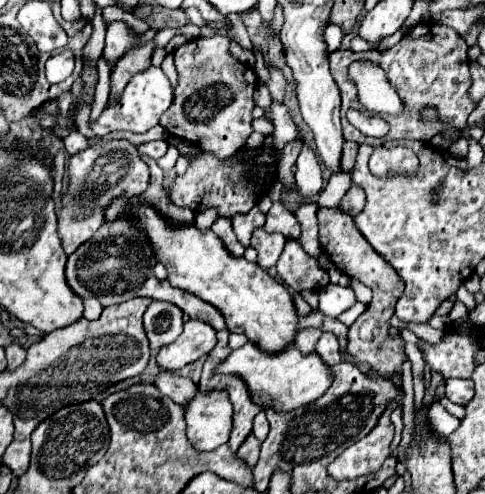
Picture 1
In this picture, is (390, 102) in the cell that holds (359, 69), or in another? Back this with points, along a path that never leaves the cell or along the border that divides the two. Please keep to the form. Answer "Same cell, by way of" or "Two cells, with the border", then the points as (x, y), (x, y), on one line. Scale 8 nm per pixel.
Same cell, by way of (373, 86)

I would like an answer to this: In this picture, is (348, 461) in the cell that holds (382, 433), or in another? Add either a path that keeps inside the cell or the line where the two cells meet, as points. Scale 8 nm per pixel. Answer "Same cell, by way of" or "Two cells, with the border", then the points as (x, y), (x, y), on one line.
Same cell, by way of (364, 443)

